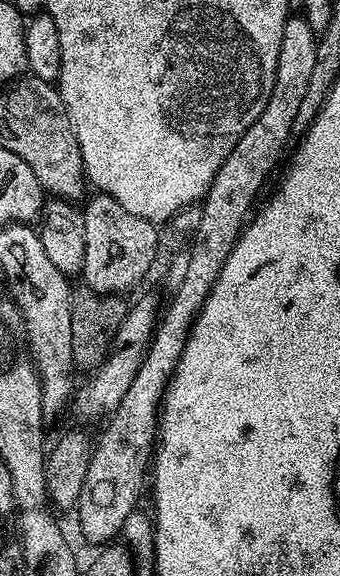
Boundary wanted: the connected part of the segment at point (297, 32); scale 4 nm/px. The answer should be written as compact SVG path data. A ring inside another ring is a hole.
M302 16L287 17L284 24L284 36L280 36L280 56L276 60L276 76L272 84L272 96L268 96L268 104L264 104L264 112L256 116L252 128L236 140L236 148L228 152L228 160L220 164L220 172L212 180L208 188L206 197L200 203L202 215L200 224L192 235L190 250L188 249L188 268L184 272L184 280L173 291L174 299L170 302L170 307L165 307L160 321L154 329L153 337L150 339L150 346L146 350L144 360L140 364L140 372L136 372L136 377L132 380L132 385L128 388L124 400L109 415L105 423L106 431L102 434L102 439L97 439L93 447L90 463L87 466L87 476L84 480L83 490L79 494L76 507L78 522L82 525L82 534L90 542L106 542L116 534L123 533L126 521L135 513L134 505L138 502L138 497L142 494L142 489L148 486L148 471L152 466L152 455L156 445L156 433L158 431L158 420L160 417L160 407L162 396L166 393L166 388L174 377L174 369L180 360L180 356L186 347L186 338L190 335L190 325L194 322L194 317L198 314L198 309L202 306L202 301L210 293L211 287L218 280L218 273L224 268L232 248L238 242L238 236L242 233L252 211L255 209L254 201L258 198L258 193L262 190L262 185L266 182L266 177L278 166L278 161L282 158L282 153L291 145L290 133L296 130L294 121L296 112L300 112L300 104L304 100L304 92L308 92L308 84L312 84L312 68L316 68L316 48L318 40L316 32L309 26Z

